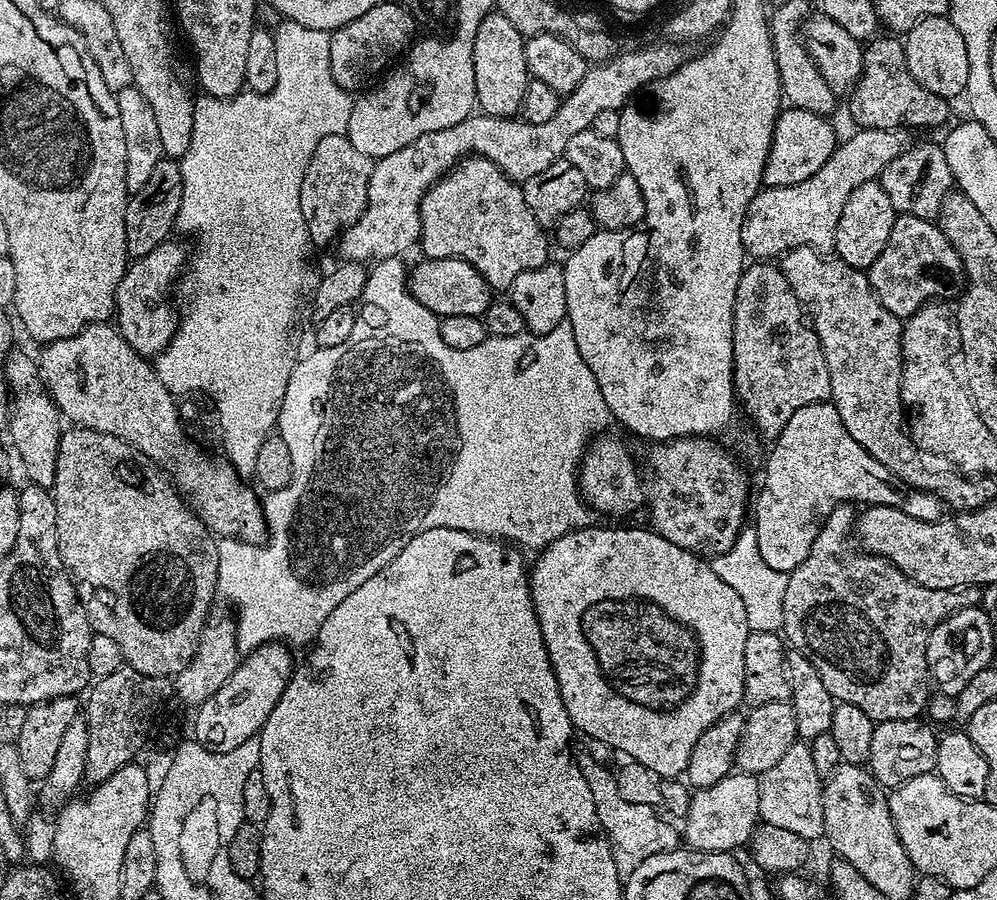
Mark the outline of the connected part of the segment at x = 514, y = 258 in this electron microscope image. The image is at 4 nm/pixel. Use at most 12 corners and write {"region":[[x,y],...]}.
{"region":[[485,156],[424,195],[418,244],[494,290],[549,263],[523,187]]}

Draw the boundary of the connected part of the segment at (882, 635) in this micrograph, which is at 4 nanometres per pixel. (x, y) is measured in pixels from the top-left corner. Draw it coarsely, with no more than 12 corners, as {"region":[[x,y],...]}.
{"region":[[839,504],[788,573],[782,632],[877,722],[930,695],[934,590],[857,550]]}

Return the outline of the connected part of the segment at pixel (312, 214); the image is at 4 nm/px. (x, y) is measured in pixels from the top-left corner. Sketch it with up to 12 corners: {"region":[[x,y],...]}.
{"region":[[347,134],[314,146],[300,187],[313,245],[368,204],[373,157]]}

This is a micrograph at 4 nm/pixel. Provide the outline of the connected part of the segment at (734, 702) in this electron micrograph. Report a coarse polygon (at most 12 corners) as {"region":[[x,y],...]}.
{"region":[[644,528],[532,601],[577,733],[661,778],[744,700],[746,606]]}

